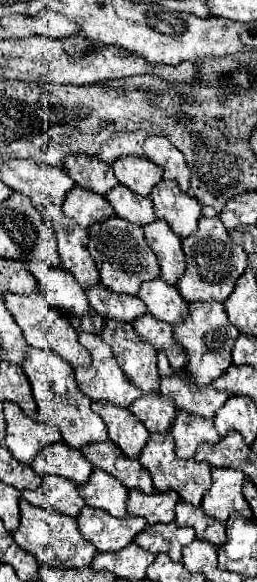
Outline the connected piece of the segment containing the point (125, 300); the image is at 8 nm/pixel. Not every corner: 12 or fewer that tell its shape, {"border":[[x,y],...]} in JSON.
{"border":[[102,285],[86,291],[98,315],[130,323],[148,313],[140,297]]}

